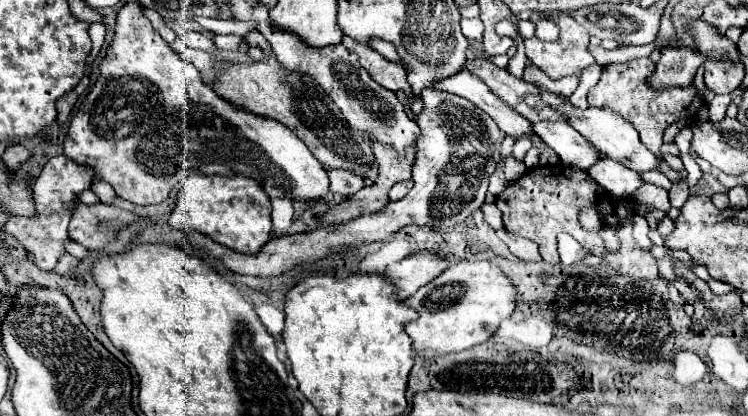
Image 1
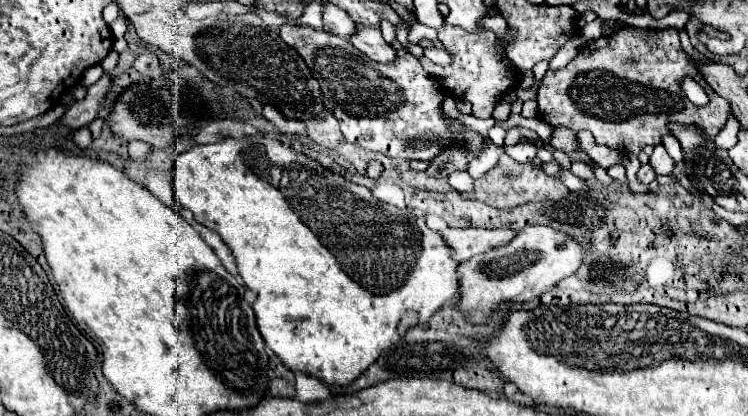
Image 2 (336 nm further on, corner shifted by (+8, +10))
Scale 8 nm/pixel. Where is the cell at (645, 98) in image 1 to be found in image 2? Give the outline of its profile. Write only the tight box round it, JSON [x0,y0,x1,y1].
[538,26,730,154]

